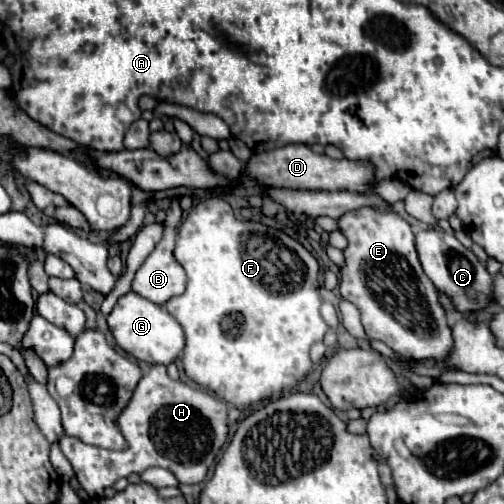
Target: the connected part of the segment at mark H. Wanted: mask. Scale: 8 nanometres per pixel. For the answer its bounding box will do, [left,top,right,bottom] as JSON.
[60,364,228,498]

